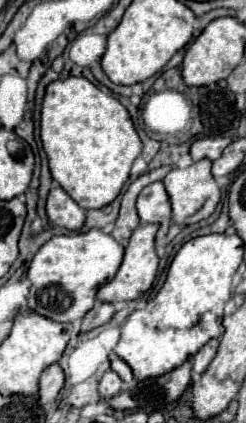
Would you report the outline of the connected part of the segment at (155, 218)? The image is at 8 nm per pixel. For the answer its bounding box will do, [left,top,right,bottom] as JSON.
[138,181,172,241]

